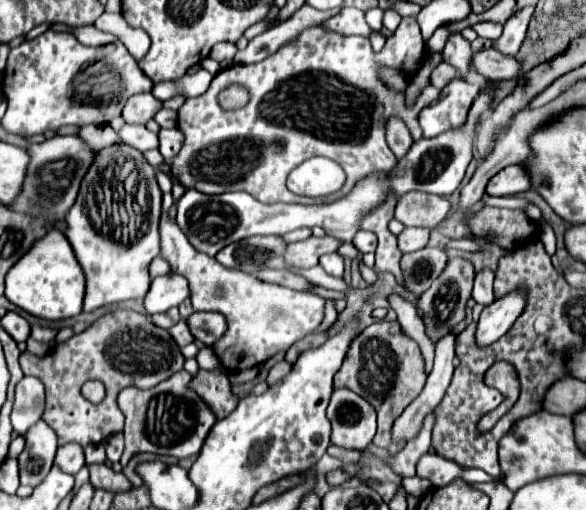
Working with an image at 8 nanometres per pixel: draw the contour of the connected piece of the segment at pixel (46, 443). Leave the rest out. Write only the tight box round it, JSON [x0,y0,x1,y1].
[19,419,57,487]

